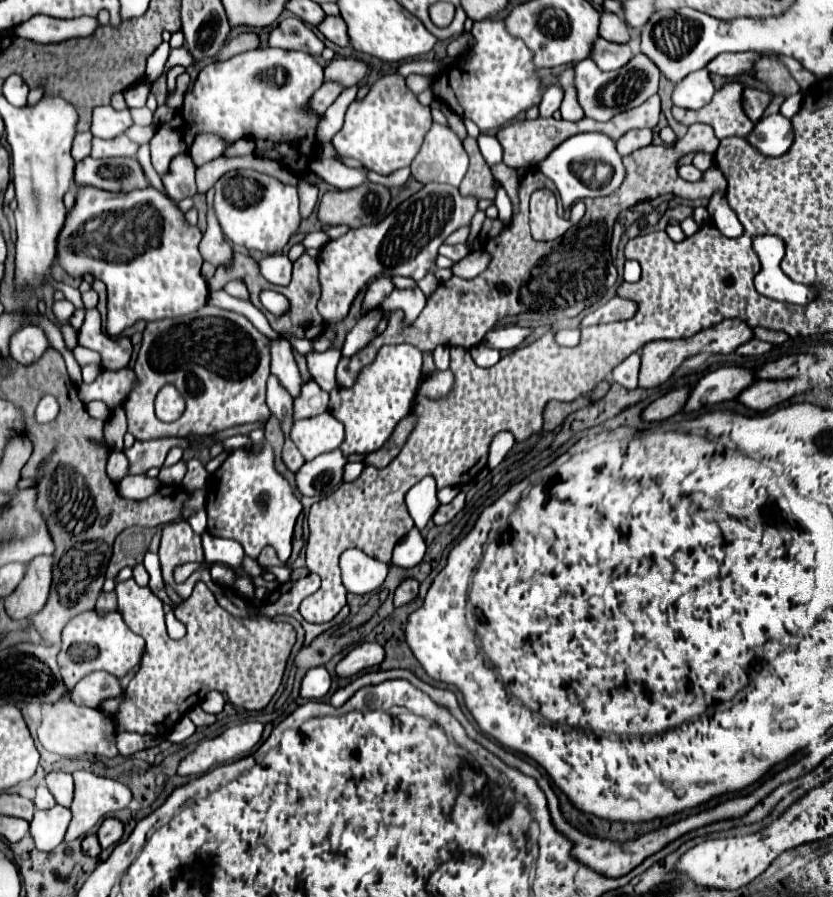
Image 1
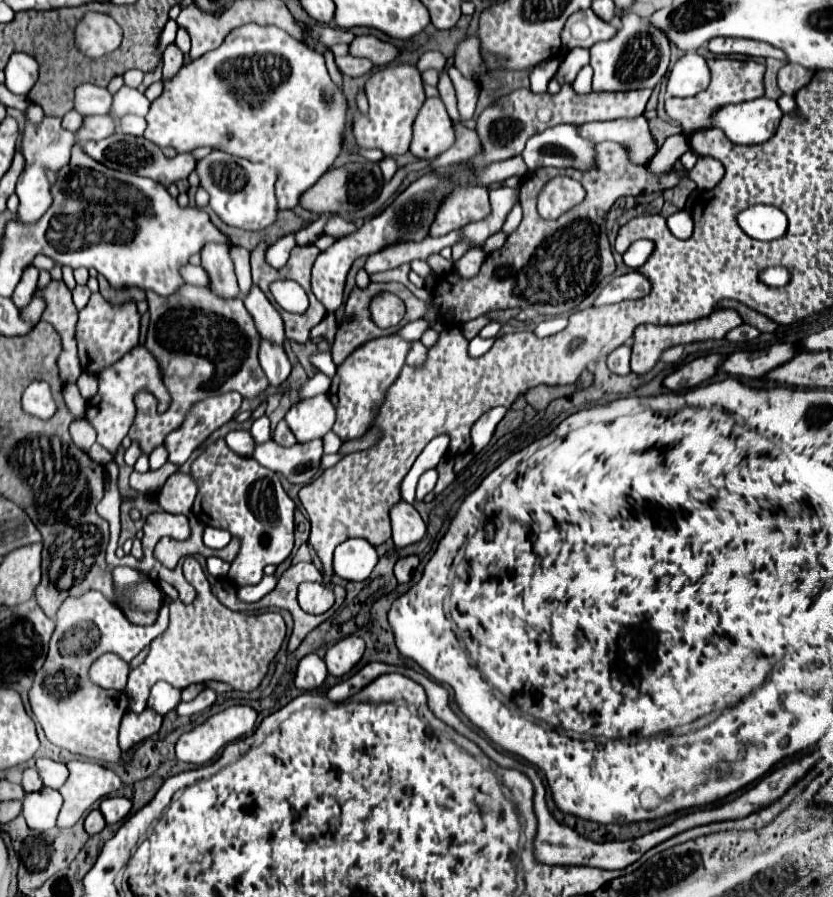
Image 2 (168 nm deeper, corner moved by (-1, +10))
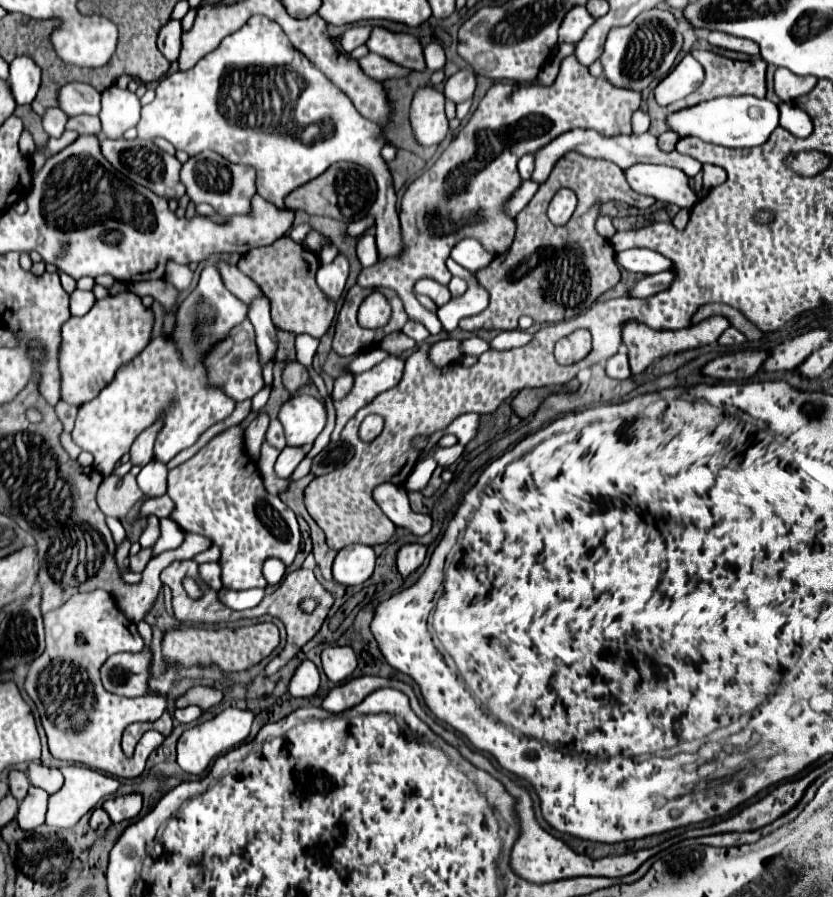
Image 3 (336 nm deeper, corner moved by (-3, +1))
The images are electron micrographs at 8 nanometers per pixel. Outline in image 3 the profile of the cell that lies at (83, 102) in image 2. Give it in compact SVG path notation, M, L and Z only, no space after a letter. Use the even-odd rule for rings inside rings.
M69 82L59 88L57 102L67 116L99 114L101 110L101 94L93 86L83 82Z

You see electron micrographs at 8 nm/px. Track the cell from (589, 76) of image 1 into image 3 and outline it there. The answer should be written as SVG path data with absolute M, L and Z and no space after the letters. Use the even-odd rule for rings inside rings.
M669 8L647 10L641 16L637 16L629 26L617 26L609 32L605 50L601 54L603 76L619 88L631 88L641 92L649 84L657 84L671 72L675 58L681 52L681 46L683 36L677 30L677 18L673 16L673 12Z

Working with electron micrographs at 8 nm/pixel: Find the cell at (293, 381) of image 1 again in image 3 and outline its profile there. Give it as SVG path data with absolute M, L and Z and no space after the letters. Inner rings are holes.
M223 260L215 262L215 266L217 266L217 270L221 270L221 278L223 278L227 290L233 292L233 294L235 294L239 300L243 300L245 304L249 304L255 296L261 294L259 286L257 286L249 276L245 276L237 266L227 264L227 262L223 262Z

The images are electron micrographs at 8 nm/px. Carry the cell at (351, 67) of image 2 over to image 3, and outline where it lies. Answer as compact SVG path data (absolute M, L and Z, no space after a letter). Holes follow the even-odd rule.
M367 54L359 60L359 66L363 72L375 80L389 80L389 78L403 78L411 74L411 70L405 70L405 66L397 66L395 62L389 62L387 58L381 58L379 54Z

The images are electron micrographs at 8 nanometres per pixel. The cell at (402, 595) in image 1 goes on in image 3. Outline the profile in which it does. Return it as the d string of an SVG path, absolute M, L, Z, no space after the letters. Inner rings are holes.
M403 544L397 552L397 568L401 576L409 576L413 570L417 570L425 560L427 548L423 544Z

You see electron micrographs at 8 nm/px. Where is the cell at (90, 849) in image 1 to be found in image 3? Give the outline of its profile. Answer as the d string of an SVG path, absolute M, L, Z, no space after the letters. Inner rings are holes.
M101 806L95 808L91 816L91 828L97 832L105 832L109 826L111 826L111 818L105 814L105 810Z

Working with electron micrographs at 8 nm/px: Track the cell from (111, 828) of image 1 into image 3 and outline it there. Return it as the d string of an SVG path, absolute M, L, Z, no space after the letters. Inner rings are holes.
M125 794L125 796L109 798L103 802L103 810L109 814L113 822L131 820L141 810L141 794Z

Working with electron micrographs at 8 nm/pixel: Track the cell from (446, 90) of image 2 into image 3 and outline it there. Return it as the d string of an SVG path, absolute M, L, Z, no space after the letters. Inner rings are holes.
M459 70L444 83L444 96L451 98L455 104L473 98L475 92L475 74L467 70Z

